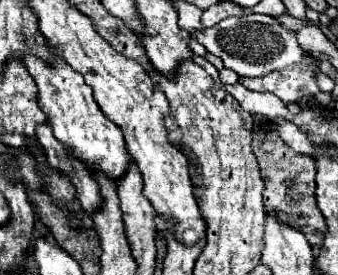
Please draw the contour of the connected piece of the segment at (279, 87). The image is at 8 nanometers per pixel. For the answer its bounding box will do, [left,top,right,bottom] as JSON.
[238,63,318,103]

